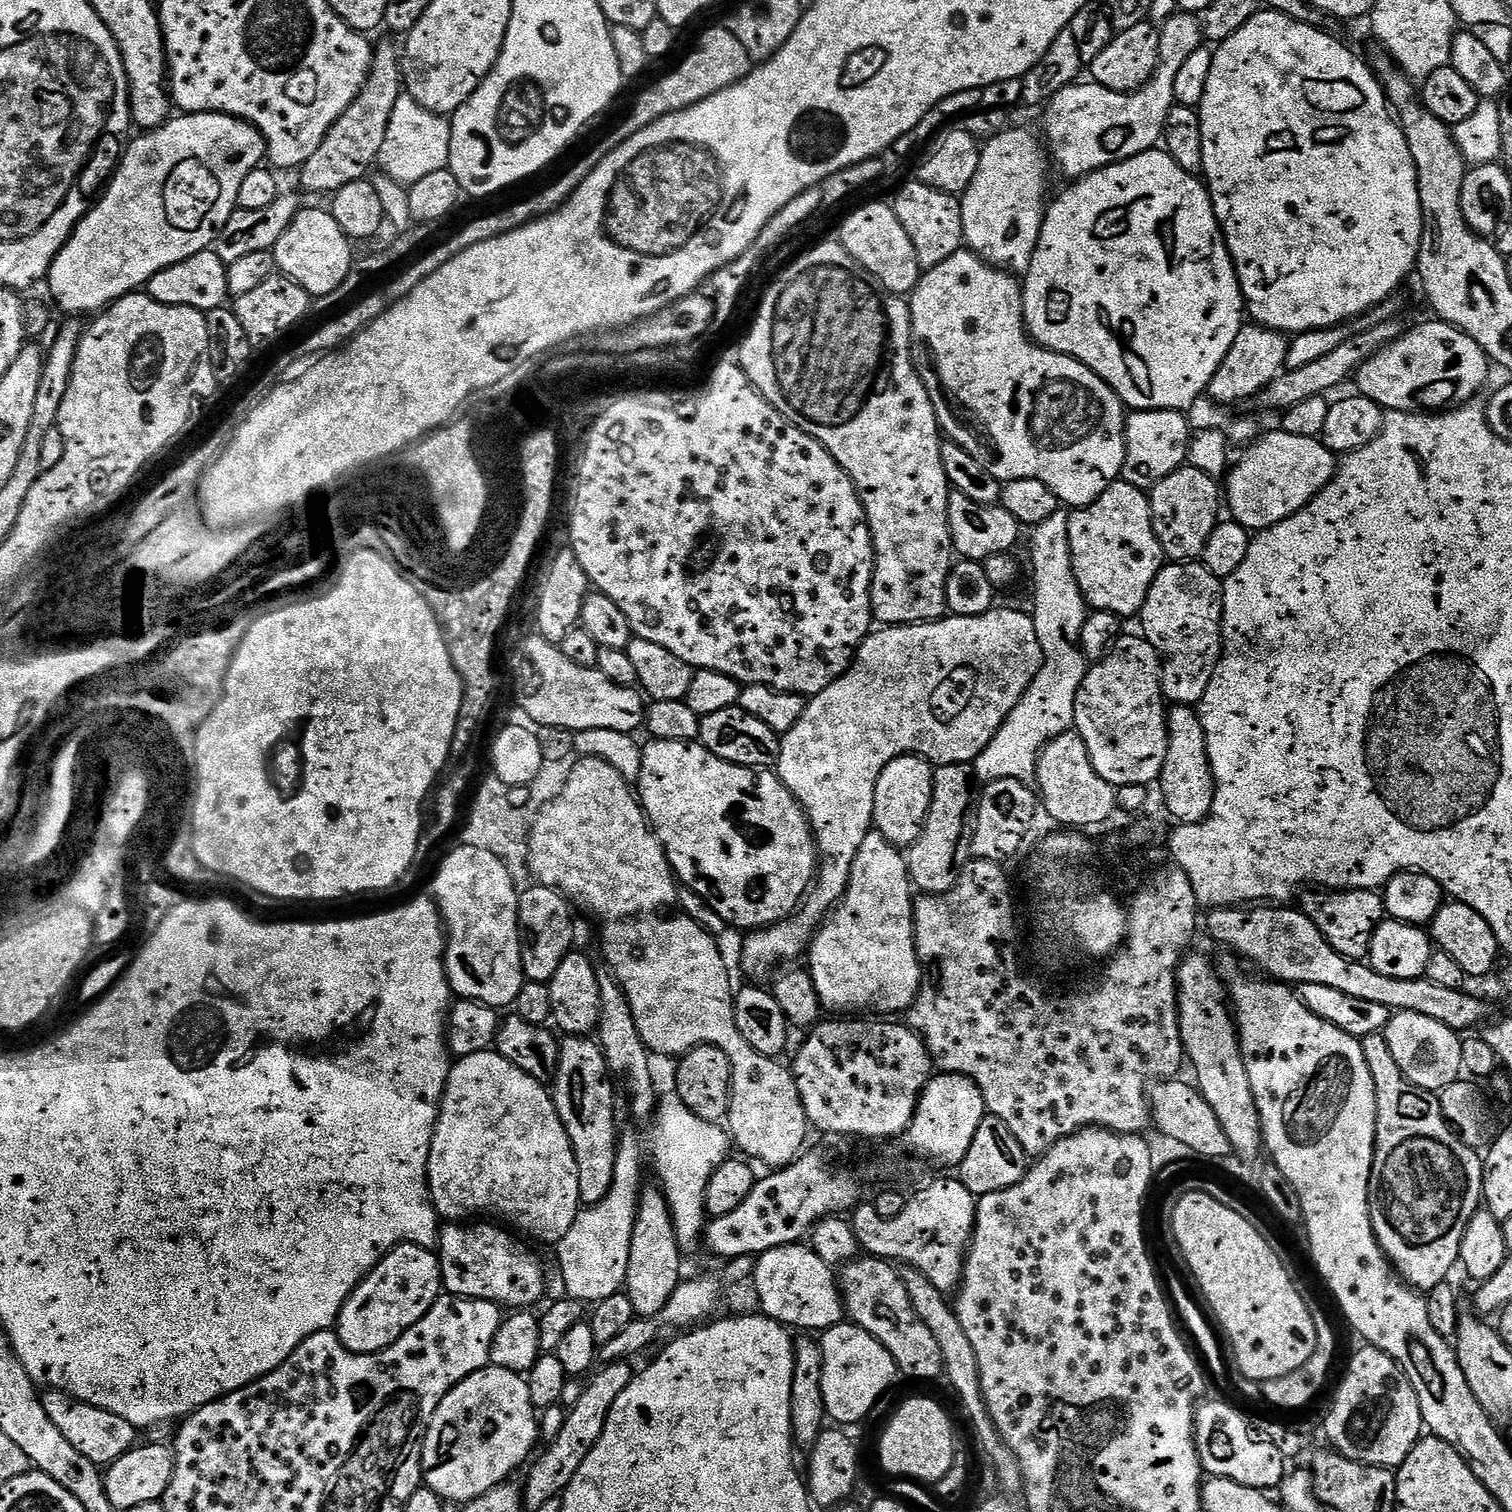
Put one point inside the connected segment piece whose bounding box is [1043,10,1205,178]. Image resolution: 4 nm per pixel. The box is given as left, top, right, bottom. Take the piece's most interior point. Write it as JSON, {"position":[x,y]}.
{"position":[1089,127]}

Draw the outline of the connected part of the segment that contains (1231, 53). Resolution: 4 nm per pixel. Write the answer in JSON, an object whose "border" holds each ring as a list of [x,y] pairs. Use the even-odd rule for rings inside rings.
{"border":[[[1261,10],[1256,13],[1254,18],[1250,18],[1250,22],[1246,22],[1246,26],[1242,26],[1242,30],[1238,30],[1238,34],[1234,34],[1230,38],[1226,38],[1212,53],[1212,65],[1210,66],[1210,79],[1206,81],[1206,94],[1202,94],[1202,102],[1198,109],[1201,128],[1202,128],[1202,162],[1204,170],[1203,179],[1206,181],[1206,187],[1212,196],[1212,205],[1214,206],[1214,214],[1220,223],[1220,229],[1224,232],[1224,241],[1228,247],[1228,253],[1232,256],[1232,261],[1236,267],[1236,277],[1240,283],[1240,293],[1244,295],[1246,304],[1246,312],[1255,323],[1262,325],[1264,328],[1272,328],[1276,332],[1285,334],[1299,334],[1301,332],[1313,332],[1314,330],[1322,330],[1323,328],[1339,328],[1342,324],[1347,324],[1361,316],[1365,312],[1371,312],[1373,308],[1384,303],[1386,300],[1393,299],[1397,294],[1396,291],[1404,284],[1404,279],[1408,275],[1413,275],[1414,269],[1417,267],[1420,258],[1420,240],[1424,237],[1424,215],[1422,214],[1422,206],[1420,205],[1420,191],[1418,190],[1418,178],[1416,177],[1416,167],[1414,166],[1414,158],[1410,154],[1410,146],[1404,137],[1404,129],[1400,127],[1397,117],[1394,115],[1393,109],[1390,107],[1384,89],[1380,87],[1379,79],[1375,72],[1367,63],[1364,64],[1351,52],[1349,45],[1343,39],[1335,40],[1328,32],[1323,32],[1323,27],[1306,24],[1302,20],[1295,20],[1281,12],[1271,10]]]}

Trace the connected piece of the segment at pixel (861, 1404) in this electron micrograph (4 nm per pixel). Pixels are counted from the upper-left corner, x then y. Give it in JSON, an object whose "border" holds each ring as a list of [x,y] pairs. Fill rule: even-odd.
{"border":[[[841,1322],[823,1333],[820,1340],[820,1349],[824,1355],[824,1365],[822,1366],[822,1398],[824,1399],[824,1411],[829,1421],[837,1420],[837,1425],[856,1424],[859,1420],[864,1420],[872,1412],[872,1407],[884,1396],[884,1391],[895,1382],[898,1377],[898,1369],[894,1358],[866,1330],[862,1330],[859,1324],[851,1322]]]}

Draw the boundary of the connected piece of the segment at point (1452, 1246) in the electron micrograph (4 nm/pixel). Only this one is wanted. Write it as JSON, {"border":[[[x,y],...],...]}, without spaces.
{"border":[[[1375,1032],[1360,1040],[1370,1066],[1370,1078],[1376,1087],[1376,1149],[1372,1159],[1372,1177],[1368,1187],[1370,1222],[1397,1276],[1421,1293],[1445,1283],[1457,1267],[1462,1246],[1462,1234],[1470,1226],[1470,1218],[1481,1211],[1484,1194],[1484,1161],[1477,1149],[1463,1143],[1444,1118],[1443,1108],[1437,1093],[1414,1086],[1398,1070],[1394,1054],[1381,1033]]]}

